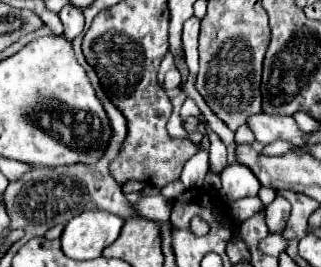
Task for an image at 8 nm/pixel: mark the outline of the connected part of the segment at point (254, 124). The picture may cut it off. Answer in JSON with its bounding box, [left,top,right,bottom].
[246,113,302,145]

